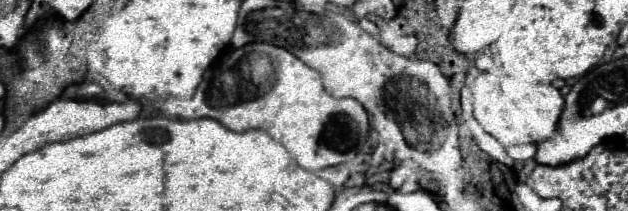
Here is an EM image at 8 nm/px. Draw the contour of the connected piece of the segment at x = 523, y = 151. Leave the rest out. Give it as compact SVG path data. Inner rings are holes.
M517 144L517 146L509 146L509 148L507 148L507 154L509 154L513 160L523 162L523 160L535 158L535 150L537 150L535 144Z

